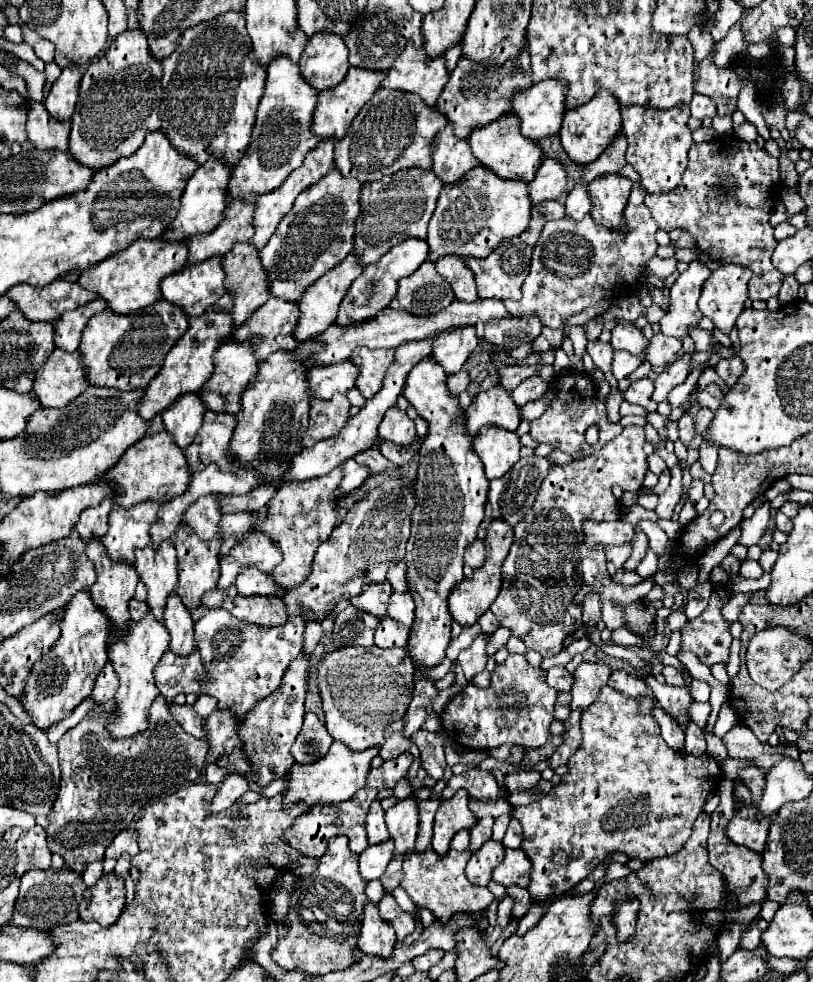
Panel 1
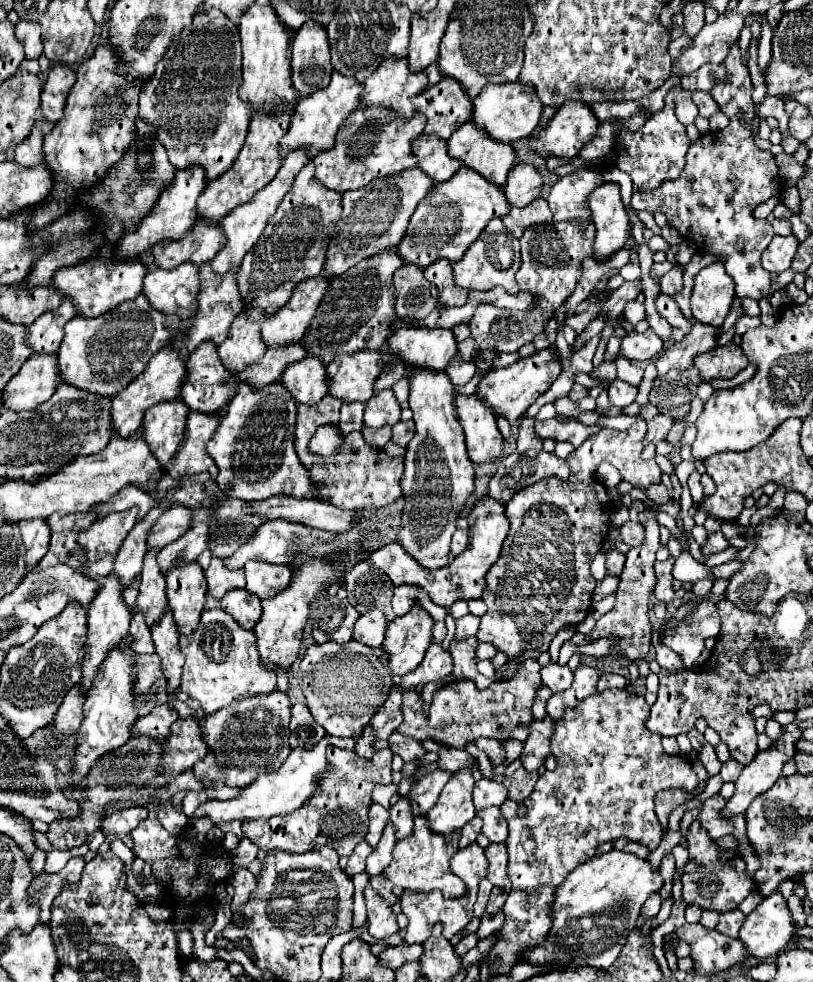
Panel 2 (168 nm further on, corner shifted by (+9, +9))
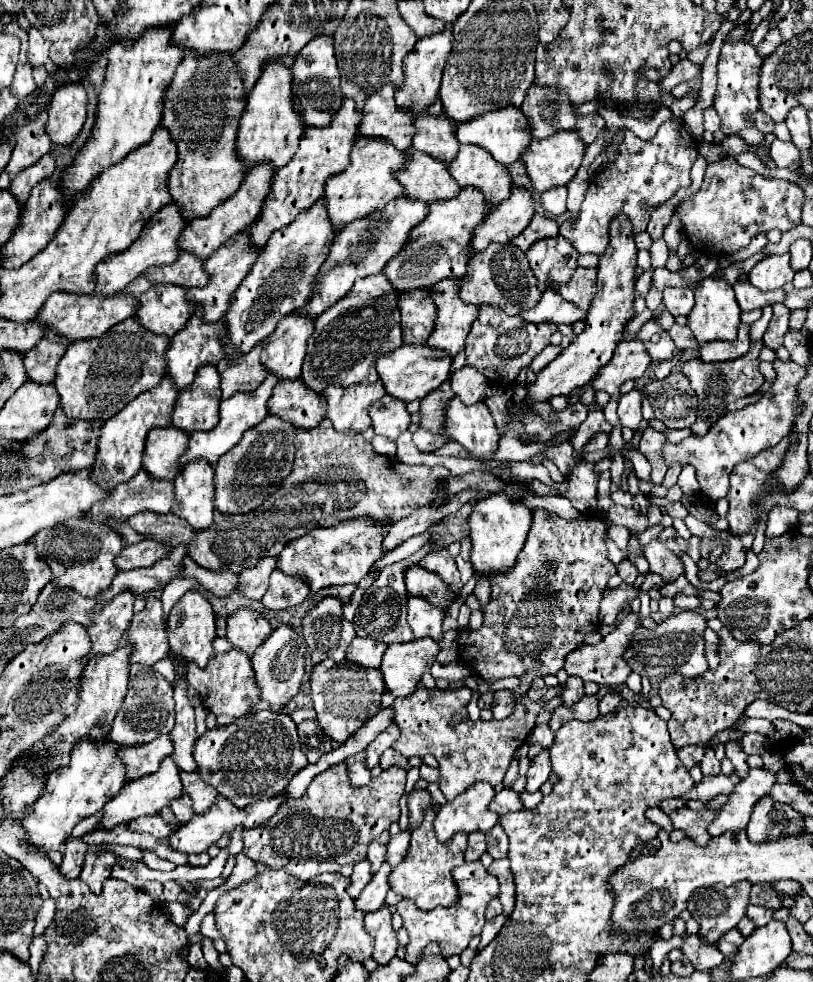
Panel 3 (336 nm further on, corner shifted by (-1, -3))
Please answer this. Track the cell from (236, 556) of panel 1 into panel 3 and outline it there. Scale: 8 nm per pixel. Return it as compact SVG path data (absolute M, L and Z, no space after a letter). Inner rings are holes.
M369 518L347 520L331 528L315 528L309 534L285 544L277 558L277 570L303 578L313 592L333 584L357 584L369 572L371 564L383 554L383 532L383 526Z

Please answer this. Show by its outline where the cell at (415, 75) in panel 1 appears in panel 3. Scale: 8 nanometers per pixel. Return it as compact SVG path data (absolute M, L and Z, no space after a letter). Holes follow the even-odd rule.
M385 84L367 98L359 134L381 136L391 140L399 150L407 150L411 146L411 136L415 136L415 116L411 108L399 108L395 104L395 90L395 86Z

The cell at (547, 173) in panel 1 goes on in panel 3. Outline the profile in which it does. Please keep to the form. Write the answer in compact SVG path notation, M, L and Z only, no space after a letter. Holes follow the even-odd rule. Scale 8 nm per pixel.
M523 186L513 188L511 196L491 208L489 216L473 230L473 248L475 252L483 250L489 240L495 242L509 242L511 238L519 236L535 214L531 192Z

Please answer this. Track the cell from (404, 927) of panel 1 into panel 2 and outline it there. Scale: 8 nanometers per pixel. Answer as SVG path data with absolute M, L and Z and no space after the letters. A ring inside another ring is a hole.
M371 884L365 886L363 896L365 896L365 904L367 904L369 934L375 940L383 940L383 938L389 938L391 934L395 934L399 930L399 926L397 926L397 918L391 912L389 904L371 888Z

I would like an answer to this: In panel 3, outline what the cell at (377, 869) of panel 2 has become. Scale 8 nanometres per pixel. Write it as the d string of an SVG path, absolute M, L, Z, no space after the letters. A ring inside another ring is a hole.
M385 862L379 872L371 878L371 882L363 888L363 892L359 894L359 898L355 900L355 906L361 912L375 912L379 906L385 904L385 896L389 892L389 874L393 872L393 868Z

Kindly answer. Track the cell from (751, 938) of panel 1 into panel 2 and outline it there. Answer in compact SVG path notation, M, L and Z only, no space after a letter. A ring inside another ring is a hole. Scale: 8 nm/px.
M733 910L733 912L725 912L719 916L719 924L717 924L717 932L725 934L725 936L731 936L731 938L737 938L737 932L741 928L745 920L745 914L741 914L741 910Z

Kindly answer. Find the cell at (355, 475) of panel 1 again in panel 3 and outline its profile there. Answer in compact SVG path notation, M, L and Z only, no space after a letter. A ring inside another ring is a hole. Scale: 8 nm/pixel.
M267 416L255 428L249 428L239 444L215 464L215 508L223 514L247 514L263 504L271 492L277 492L293 468L295 434L297 430L279 416Z

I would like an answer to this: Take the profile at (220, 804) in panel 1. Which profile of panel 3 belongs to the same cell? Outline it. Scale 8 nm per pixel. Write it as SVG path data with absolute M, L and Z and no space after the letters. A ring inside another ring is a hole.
M183 794L181 798L177 798L171 804L171 810L173 810L173 814L177 816L179 822L187 822L191 816L195 816L195 812L191 812L191 800L189 800L187 794Z

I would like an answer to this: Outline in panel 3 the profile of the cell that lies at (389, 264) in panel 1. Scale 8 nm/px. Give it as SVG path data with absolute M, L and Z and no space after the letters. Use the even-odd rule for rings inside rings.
M383 272L357 280L351 292L323 312L315 322L315 332L307 344L301 380L315 392L327 386L347 388L357 382L375 382L379 378L375 362L403 344L403 328L397 308L397 292L387 284Z

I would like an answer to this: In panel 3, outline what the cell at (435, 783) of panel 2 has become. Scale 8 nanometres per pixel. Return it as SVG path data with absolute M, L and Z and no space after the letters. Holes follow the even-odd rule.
M413 790L409 794L409 824L411 828L417 828L423 820L423 812L427 808L433 808L433 798L429 790Z

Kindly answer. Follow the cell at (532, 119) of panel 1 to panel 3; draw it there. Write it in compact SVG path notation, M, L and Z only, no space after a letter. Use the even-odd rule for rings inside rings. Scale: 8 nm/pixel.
M499 108L499 112L487 112L487 116L477 116L475 120L469 120L467 124L459 124L457 140L461 144L477 144L493 154L493 158L505 166L513 164L521 158L525 148L531 144L531 124L527 116L523 116L521 108Z

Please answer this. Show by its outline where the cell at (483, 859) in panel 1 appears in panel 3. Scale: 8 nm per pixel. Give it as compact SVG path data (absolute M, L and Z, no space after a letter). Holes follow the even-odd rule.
M481 860L465 862L465 864L457 866L451 874L459 886L459 896L461 896L457 906L437 907L431 912L423 912L411 900L401 900L397 904L397 912L403 918L403 926L409 932L409 944L407 944L405 960L409 960L413 964L417 964L423 958L425 946L429 942L435 942L435 940L441 944L441 952L445 958L449 958L453 954L461 954L467 948L469 940L483 930L485 908L487 908L489 900L493 900L499 894L499 882L495 880L495 876L491 876L487 872L487 868L481 864Z

